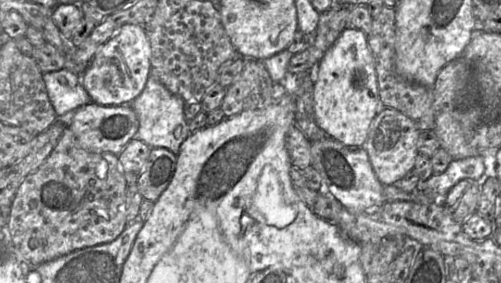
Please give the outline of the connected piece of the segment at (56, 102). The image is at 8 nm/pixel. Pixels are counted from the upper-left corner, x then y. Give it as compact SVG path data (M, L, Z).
M62 68L58 71L43 73L42 78L57 116L93 103L81 85L81 75Z

